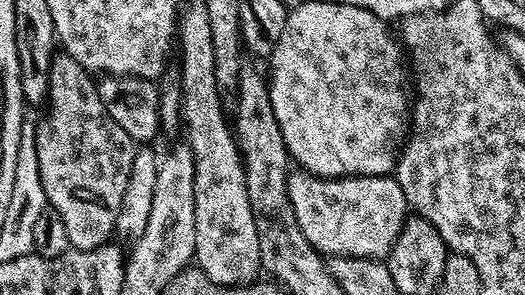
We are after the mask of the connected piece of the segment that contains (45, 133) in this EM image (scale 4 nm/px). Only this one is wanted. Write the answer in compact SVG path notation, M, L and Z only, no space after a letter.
M57 52L52 56L50 64L50 80L48 81L48 101L46 103L48 109L48 119L44 122L44 127L39 127L36 136L36 147L38 148L38 172L42 180L42 188L46 192L46 200L48 206L54 212L58 212L58 216L62 216L62 224L66 224L66 236L68 244L74 250L96 250L100 246L105 245L109 241L108 237L113 237L116 221L118 220L118 210L121 207L122 196L125 195L126 180L129 179L132 157L134 153L134 144L126 132L122 132L122 128L118 128L111 120L108 119L104 112L104 105L96 91L96 82L93 75L84 70L76 60L63 52Z

